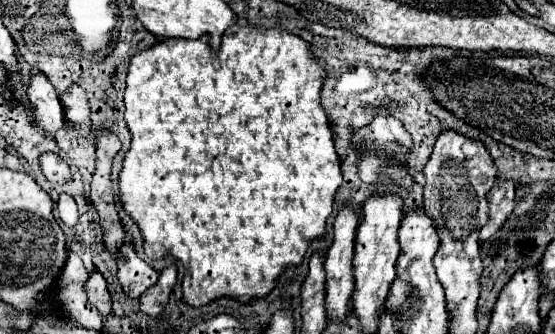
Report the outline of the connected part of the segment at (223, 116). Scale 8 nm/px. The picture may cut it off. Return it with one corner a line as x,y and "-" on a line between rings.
232,25
224,37
222,47
212,51
208,47
208,37
200,39
164,39
154,45
154,49
144,49
138,53
128,71
128,83
124,93
126,105
126,123
132,131
132,147
126,153
124,167
120,173
120,203
124,211
132,217
132,221
142,231
144,251
156,261
164,255
172,255
184,265
184,303
190,307
208,305
220,297
232,297
240,303
248,303
250,299
266,297
276,279
282,275
286,267
300,265
302,255
308,249
308,243
314,239
322,239
326,235
326,219
332,213
336,191
342,185
340,159
334,149
334,139
330,131
330,123
326,113
320,107
320,89
326,79
324,69
310,57
310,45
306,45
300,37
286,33
284,29
254,29
252,25

